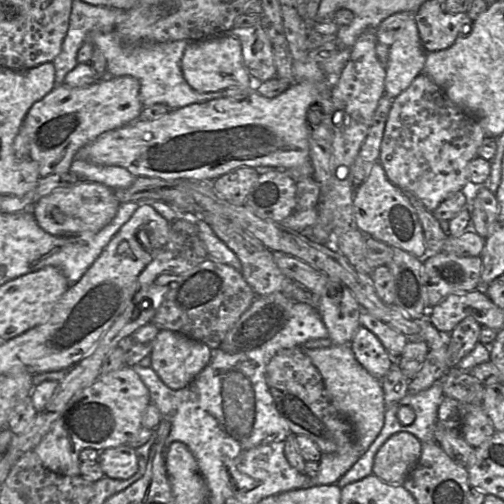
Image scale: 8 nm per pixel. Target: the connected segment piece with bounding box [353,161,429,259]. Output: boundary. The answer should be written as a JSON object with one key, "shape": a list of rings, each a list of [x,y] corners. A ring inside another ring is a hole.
{"shape":[[[379,161],[373,164],[367,179],[355,189],[353,211],[356,226],[364,235],[393,248],[400,248],[419,259],[429,255],[415,208],[405,197],[402,189],[389,181]]]}

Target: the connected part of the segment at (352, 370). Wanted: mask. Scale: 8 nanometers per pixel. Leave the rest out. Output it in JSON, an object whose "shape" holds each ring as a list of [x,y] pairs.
{"shape":[[[351,343],[317,349],[307,349],[304,346],[300,348],[321,374],[331,403],[353,426],[354,438],[348,450],[346,452],[322,454],[319,461],[319,472],[315,478],[311,479],[311,486],[336,484],[368,450],[383,427],[387,408],[382,382],[357,361]]]}

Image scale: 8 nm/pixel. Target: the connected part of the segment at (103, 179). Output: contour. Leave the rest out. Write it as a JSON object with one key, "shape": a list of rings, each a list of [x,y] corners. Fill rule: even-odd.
{"shape":[[[74,159],[70,171],[86,177],[88,181],[103,184],[111,189],[127,188],[137,178],[123,167],[100,165],[83,159]]]}

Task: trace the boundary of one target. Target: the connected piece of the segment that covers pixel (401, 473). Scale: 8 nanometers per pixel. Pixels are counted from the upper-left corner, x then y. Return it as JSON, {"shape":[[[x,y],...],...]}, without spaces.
{"shape":[[[398,432],[378,450],[373,474],[390,485],[403,485],[416,466],[422,452],[422,442],[413,434]]]}

